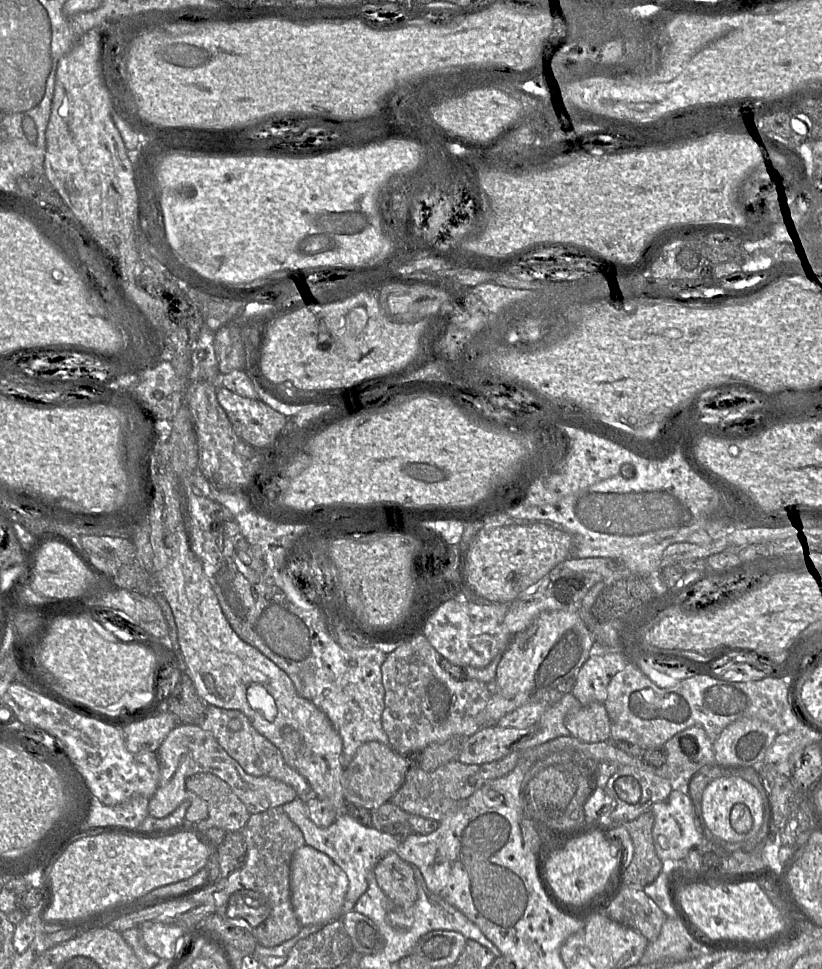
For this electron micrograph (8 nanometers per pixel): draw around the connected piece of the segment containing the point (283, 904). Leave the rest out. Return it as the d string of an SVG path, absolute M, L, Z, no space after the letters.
M280 807L251 814L241 834L246 845L246 861L228 877L218 879L216 913L226 922L249 931L258 944L279 946L296 938L301 928L291 903L290 864L295 851L306 845L303 834Z

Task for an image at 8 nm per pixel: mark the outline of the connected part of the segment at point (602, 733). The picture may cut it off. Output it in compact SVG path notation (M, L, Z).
M593 702L566 718L569 735L587 743L609 742L611 725L603 703Z

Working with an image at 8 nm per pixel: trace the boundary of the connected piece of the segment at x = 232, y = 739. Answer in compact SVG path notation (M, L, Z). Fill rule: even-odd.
M213 705L205 706L200 727L210 732L213 738L234 759L241 768L252 776L265 776L281 781L294 789L303 802L315 797L307 780L284 760L280 750L252 726L248 718L237 710L224 709Z

